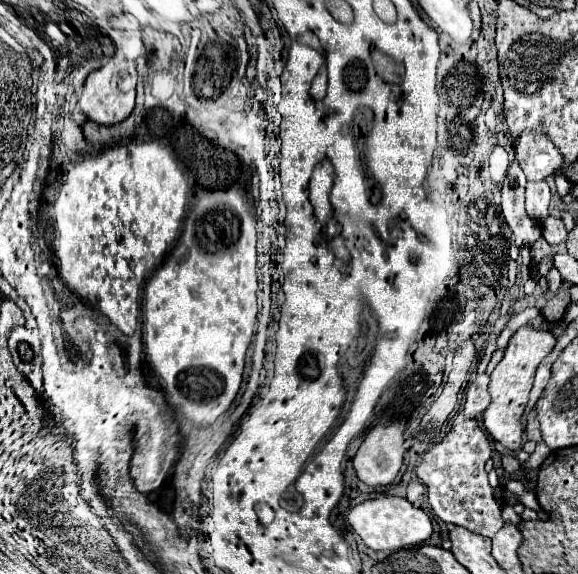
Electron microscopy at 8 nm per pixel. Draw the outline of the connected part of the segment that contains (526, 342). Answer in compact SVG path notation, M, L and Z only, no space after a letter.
M519 328L515 332L515 336L509 340L509 346L505 350L503 360L495 366L495 370L491 374L491 386L489 386L491 402L489 402L487 410L483 412L483 424L485 424L487 432L491 434L491 438L495 442L501 442L507 450L517 452L523 444L521 416L523 416L527 400L529 400L529 392L533 386L533 378L535 378L535 368L553 350L555 342L557 340L551 332L537 332L533 328Z

